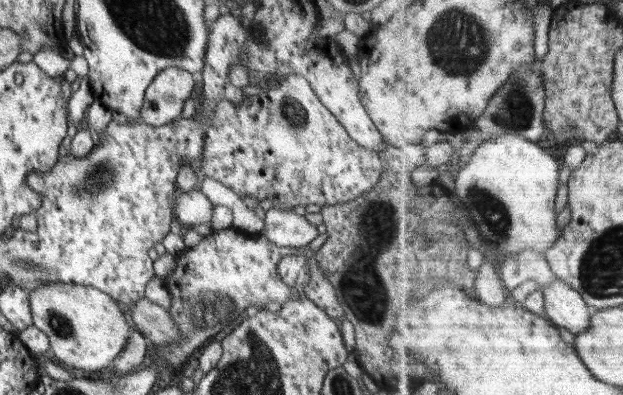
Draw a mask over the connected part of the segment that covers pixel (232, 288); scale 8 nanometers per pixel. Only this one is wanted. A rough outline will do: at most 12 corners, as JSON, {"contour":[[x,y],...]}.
{"contour":[[213,231],[163,280],[184,338],[145,364],[176,373],[246,308],[298,298],[277,271],[300,249]]}

